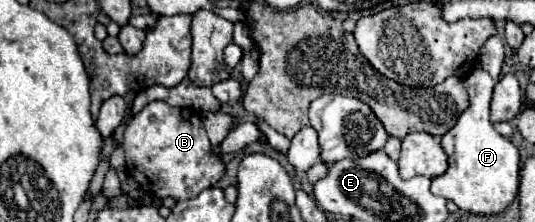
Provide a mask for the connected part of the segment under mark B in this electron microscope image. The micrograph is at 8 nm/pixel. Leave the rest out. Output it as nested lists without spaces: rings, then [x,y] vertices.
[[[164,102],[148,104],[126,126],[122,148],[128,170],[138,178],[140,184],[152,190],[150,180],[154,180],[154,186],[160,184],[160,188],[164,188],[164,194],[156,194],[160,200],[166,196],[176,200],[190,200],[204,188],[216,186],[224,174],[224,162],[216,156],[210,156],[210,140],[202,128],[200,114],[190,108],[174,108]]]

